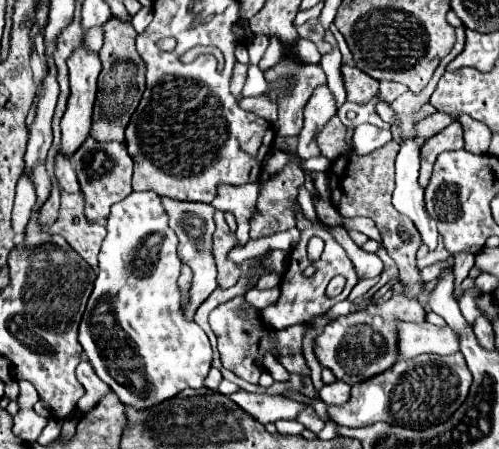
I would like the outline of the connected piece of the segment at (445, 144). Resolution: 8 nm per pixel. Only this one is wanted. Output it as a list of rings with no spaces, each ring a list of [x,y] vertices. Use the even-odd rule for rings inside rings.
[[[457,121],[451,123],[449,127],[445,127],[443,131],[439,131],[437,135],[433,135],[431,139],[427,139],[425,145],[423,145],[423,153],[421,153],[419,183],[421,185],[429,183],[433,163],[435,163],[439,153],[451,151],[451,149],[461,149],[461,147],[463,147],[463,129],[461,129],[461,125]]]

